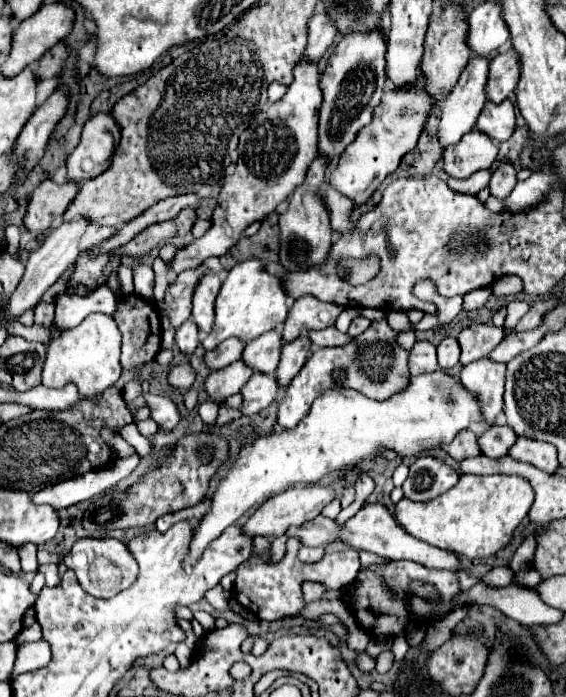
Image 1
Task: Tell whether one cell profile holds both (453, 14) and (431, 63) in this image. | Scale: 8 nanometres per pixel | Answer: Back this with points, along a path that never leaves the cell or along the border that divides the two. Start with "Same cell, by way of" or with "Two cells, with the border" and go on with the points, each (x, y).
Same cell, by way of (449, 38)

